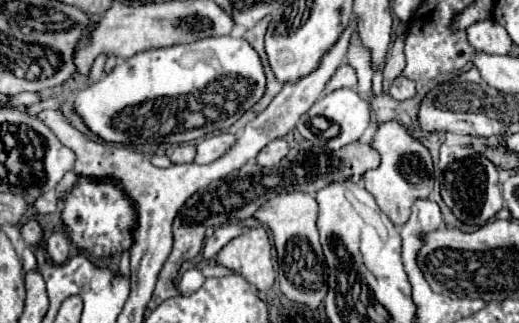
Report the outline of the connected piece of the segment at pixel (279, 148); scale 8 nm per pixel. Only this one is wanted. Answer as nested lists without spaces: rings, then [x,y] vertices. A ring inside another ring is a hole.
[[[275,139],[265,149],[261,149],[261,153],[257,155],[257,163],[261,167],[277,165],[277,161],[281,161],[281,157],[285,157],[285,153],[289,153],[289,141],[287,139]]]

